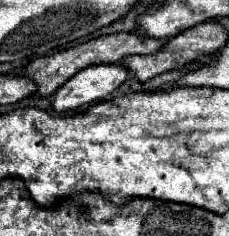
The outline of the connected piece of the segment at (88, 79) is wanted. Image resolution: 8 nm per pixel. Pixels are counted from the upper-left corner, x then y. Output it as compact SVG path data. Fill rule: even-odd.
M119 63L89 65L55 91L51 107L55 113L71 113L105 99L125 81L127 73L129 71Z

